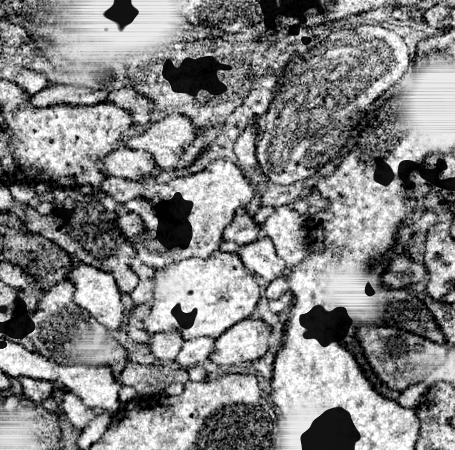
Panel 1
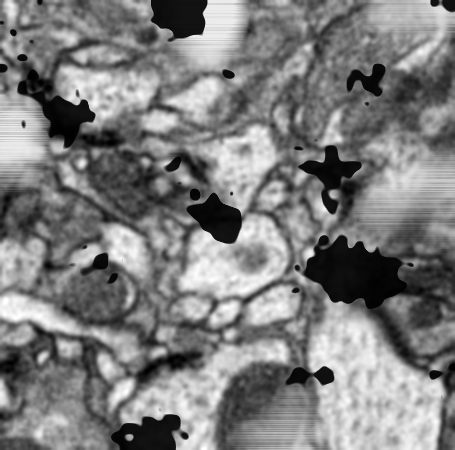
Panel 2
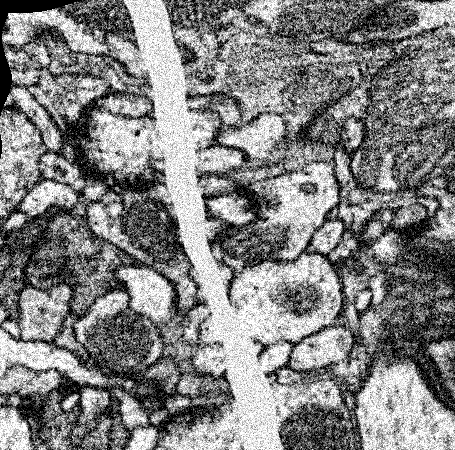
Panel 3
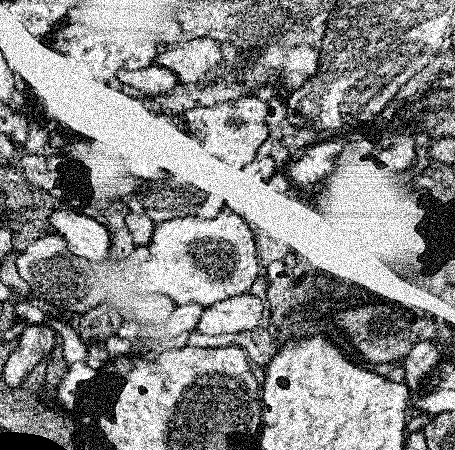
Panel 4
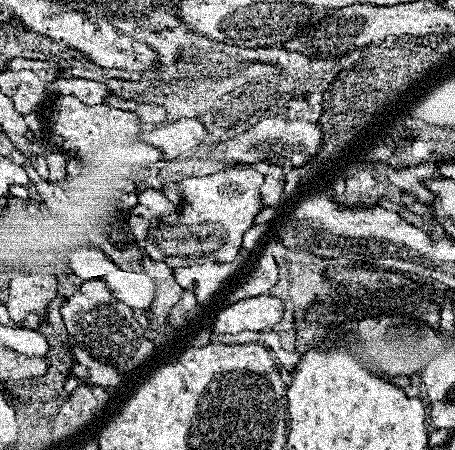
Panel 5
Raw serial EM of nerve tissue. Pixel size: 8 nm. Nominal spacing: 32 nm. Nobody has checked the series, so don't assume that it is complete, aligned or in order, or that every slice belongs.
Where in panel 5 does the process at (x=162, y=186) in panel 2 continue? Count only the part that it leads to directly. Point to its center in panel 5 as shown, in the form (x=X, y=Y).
(x=138, y=225)

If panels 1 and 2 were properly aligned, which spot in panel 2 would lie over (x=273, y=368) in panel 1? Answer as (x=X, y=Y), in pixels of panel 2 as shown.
(x=305, y=331)

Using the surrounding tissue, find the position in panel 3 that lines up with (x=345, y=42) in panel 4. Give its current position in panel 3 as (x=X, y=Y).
(x=388, y=115)

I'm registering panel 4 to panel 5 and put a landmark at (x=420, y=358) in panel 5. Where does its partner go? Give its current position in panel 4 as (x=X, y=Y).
(x=400, y=344)

